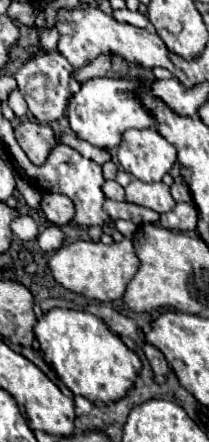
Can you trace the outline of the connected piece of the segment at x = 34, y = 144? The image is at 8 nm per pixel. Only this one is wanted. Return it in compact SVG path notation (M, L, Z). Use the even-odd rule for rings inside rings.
M22 120L22 124L16 126L16 140L30 158L30 162L36 166L44 164L52 148L58 144L54 130L34 120Z

